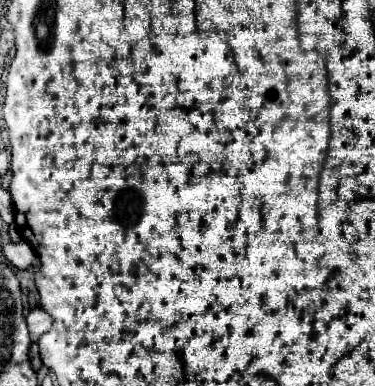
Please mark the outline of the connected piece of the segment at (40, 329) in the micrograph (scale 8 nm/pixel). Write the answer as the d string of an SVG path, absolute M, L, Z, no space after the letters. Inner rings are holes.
M35 308L27 314L27 326L31 332L31 340L37 342L41 338L41 334L45 334L51 328L51 316L45 310Z

